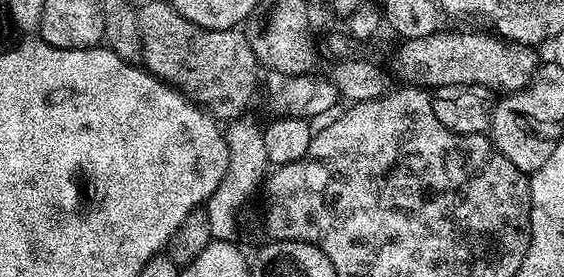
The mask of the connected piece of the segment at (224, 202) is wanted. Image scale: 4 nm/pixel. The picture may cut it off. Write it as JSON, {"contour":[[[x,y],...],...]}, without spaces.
{"contour":[[[240,118],[231,121],[225,129],[227,140],[227,166],[222,181],[214,190],[204,209],[207,219],[210,220],[210,230],[215,241],[233,242],[238,237],[238,216],[254,190],[259,189],[261,182],[267,175],[270,163],[266,156],[266,144],[263,131],[258,125],[254,126],[246,119]]]}

